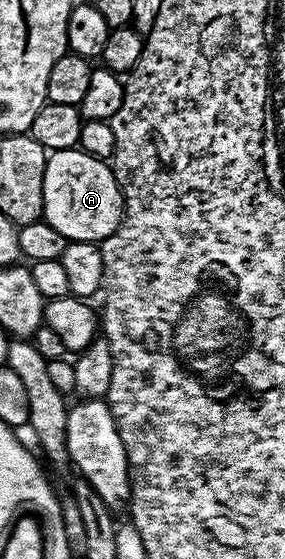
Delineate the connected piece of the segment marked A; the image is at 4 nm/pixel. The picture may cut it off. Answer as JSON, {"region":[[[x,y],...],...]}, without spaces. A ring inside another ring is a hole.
{"region":[[[80,148],[55,150],[46,157],[43,172],[44,221],[63,232],[71,242],[100,244],[118,228],[123,217],[121,185],[108,161],[91,156]]]}

